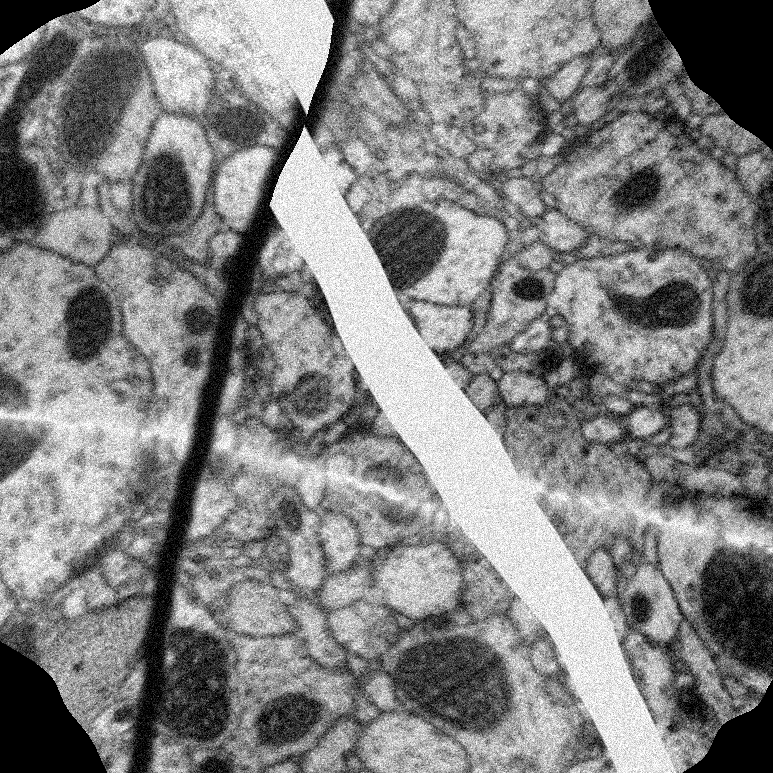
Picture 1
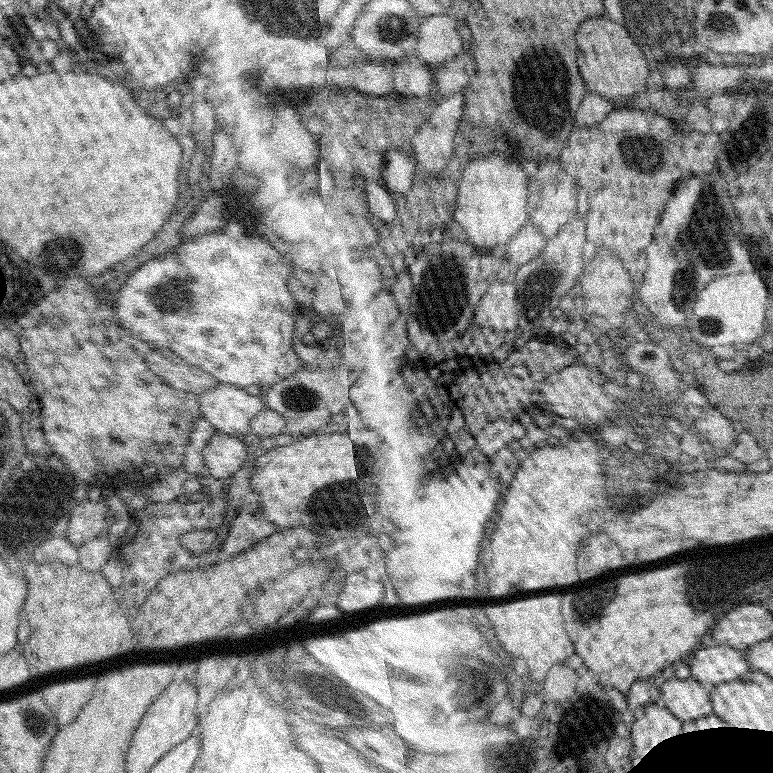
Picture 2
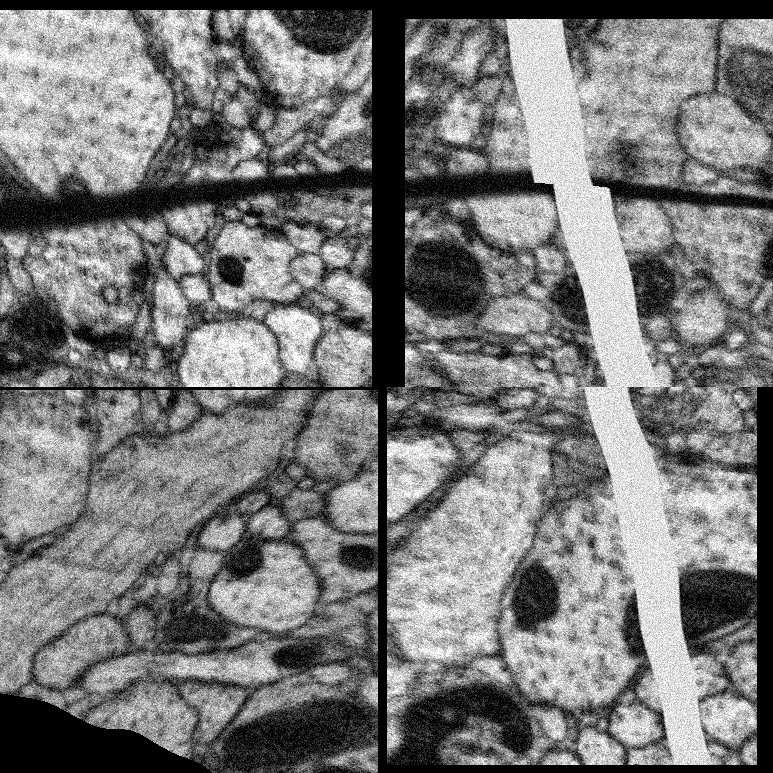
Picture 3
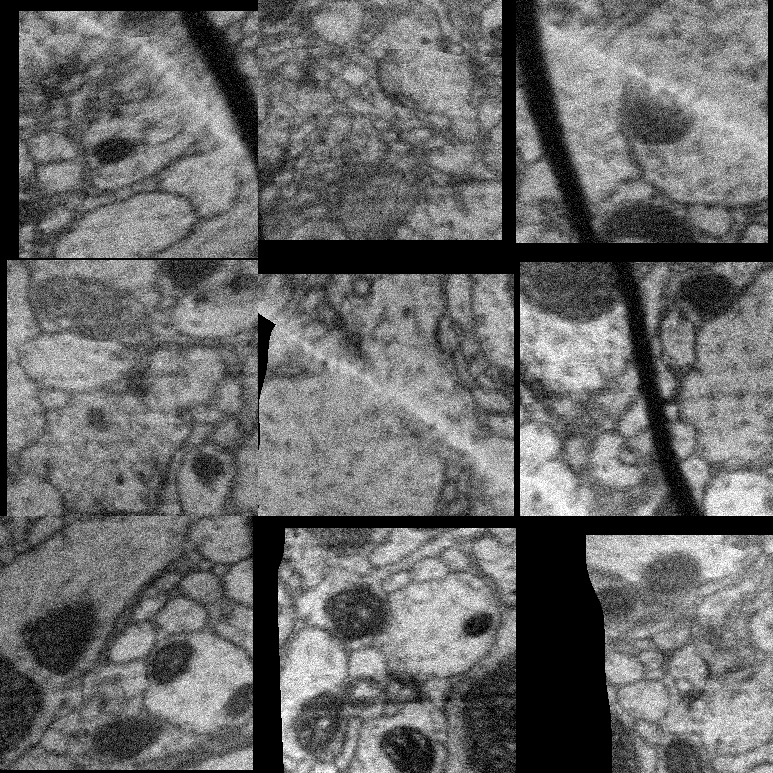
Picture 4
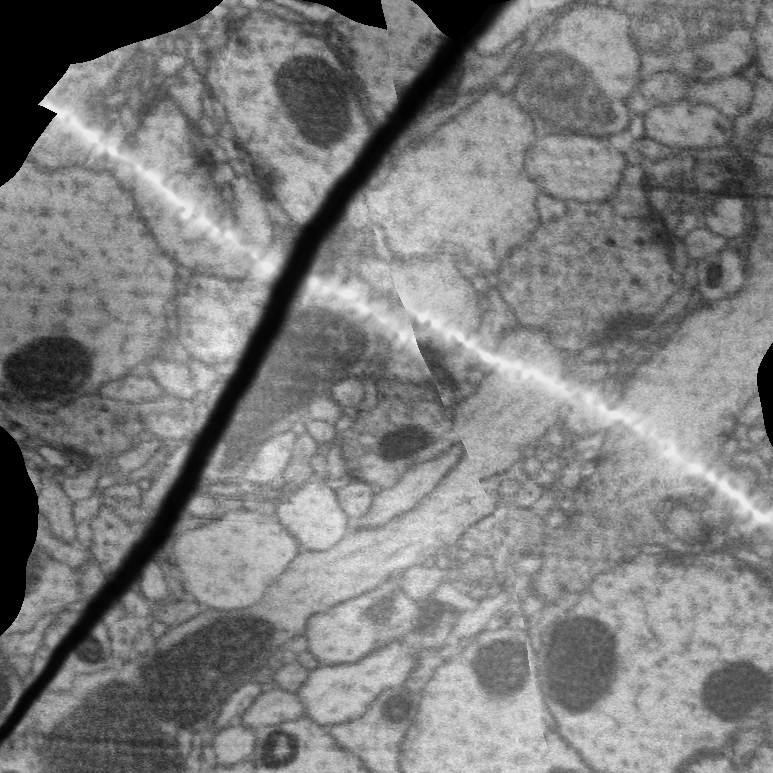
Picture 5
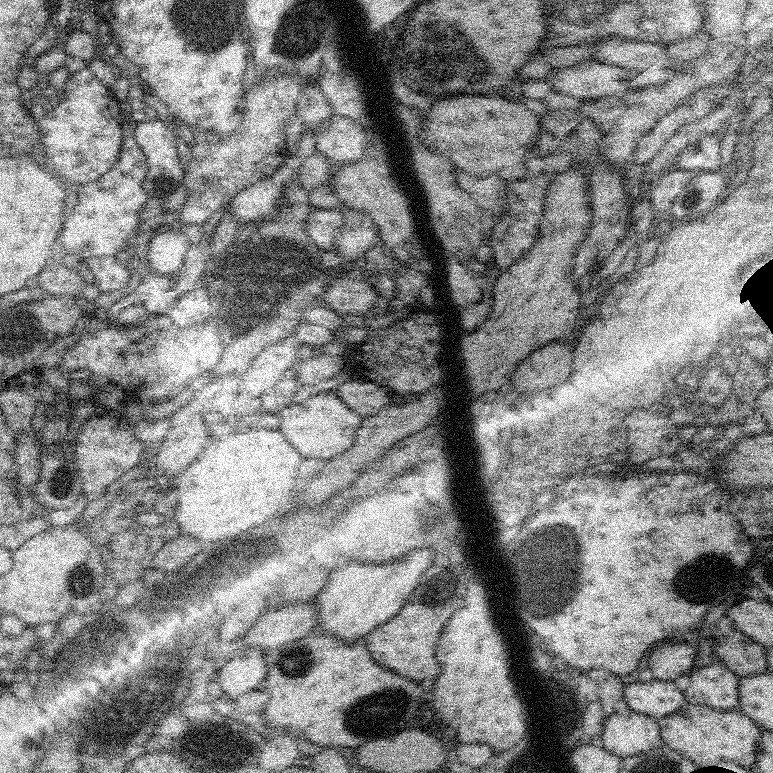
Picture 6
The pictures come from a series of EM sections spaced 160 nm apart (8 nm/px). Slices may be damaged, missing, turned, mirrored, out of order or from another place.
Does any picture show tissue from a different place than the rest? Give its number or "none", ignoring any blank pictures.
none

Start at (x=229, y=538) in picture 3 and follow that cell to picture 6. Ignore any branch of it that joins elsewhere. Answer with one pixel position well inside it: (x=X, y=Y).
(x=245, y=672)

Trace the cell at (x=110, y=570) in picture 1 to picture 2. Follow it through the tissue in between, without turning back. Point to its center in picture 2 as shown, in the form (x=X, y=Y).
(x=716, y=428)

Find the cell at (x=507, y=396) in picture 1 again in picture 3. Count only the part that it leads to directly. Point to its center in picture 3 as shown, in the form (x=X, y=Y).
(x=308, y=238)

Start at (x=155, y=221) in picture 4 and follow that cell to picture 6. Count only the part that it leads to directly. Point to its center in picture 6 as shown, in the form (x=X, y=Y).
(x=242, y=481)

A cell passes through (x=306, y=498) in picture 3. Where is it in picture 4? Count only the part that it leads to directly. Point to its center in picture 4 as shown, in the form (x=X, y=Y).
(x=204, y=586)

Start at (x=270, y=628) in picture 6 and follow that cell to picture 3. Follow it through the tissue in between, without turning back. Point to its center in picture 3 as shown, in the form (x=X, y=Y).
(x=268, y=522)

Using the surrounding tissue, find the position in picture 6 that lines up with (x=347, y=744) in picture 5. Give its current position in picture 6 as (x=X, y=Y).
(x=393, y=632)

